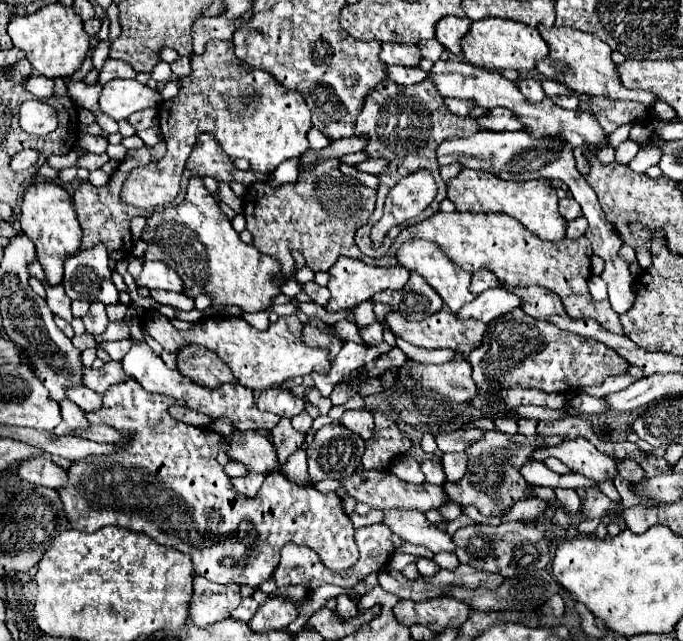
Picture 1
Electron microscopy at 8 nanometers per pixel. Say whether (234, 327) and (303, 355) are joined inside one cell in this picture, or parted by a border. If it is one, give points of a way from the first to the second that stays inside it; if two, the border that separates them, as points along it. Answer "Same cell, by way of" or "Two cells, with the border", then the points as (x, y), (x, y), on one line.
Same cell, by way of (275, 352)

